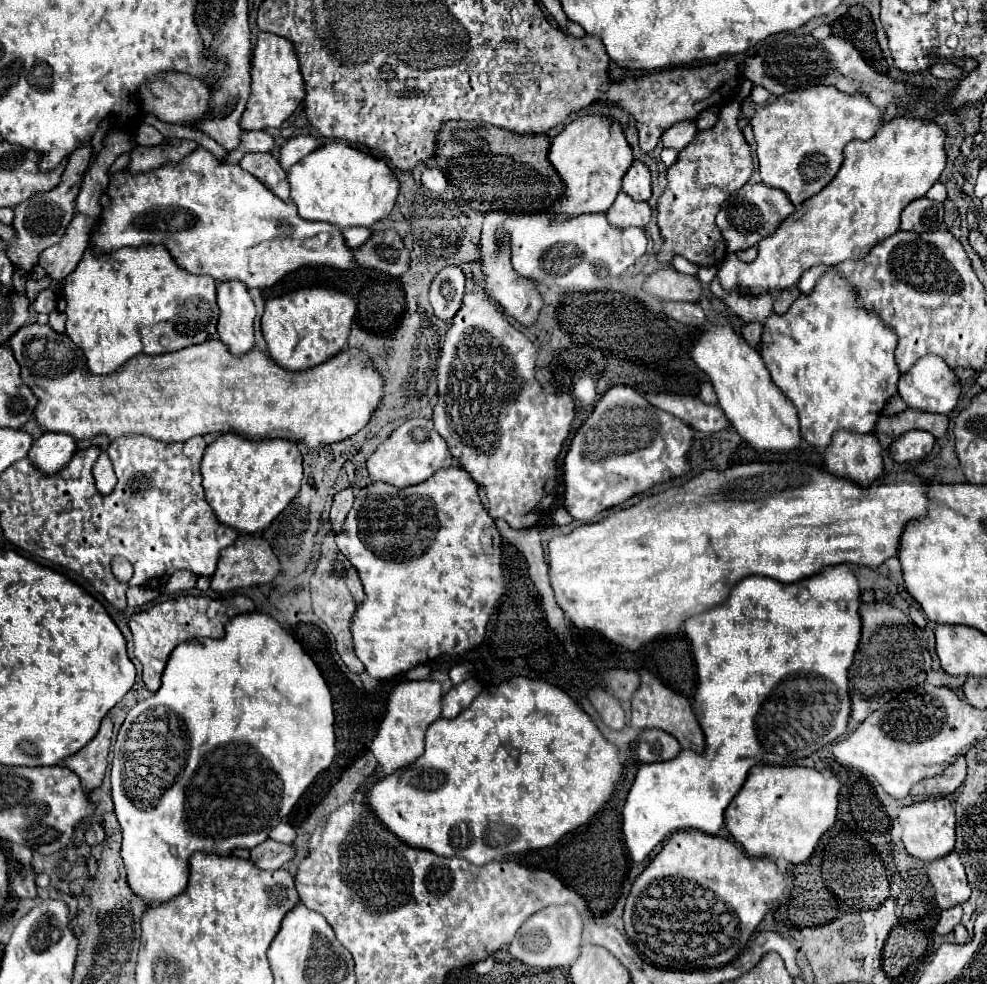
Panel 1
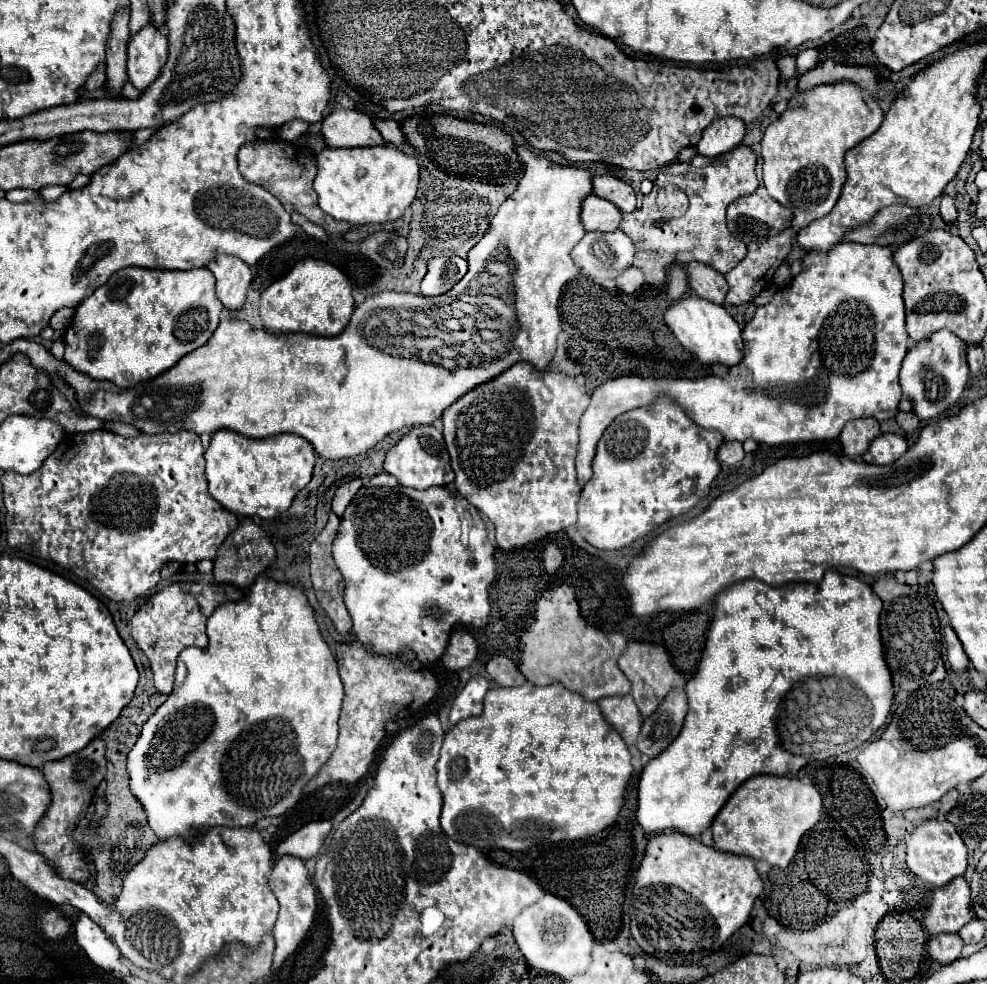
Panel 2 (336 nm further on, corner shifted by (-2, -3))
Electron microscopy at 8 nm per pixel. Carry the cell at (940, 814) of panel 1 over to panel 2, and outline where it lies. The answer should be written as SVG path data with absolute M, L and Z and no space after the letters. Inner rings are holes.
M929 819L917 825L917 829L907 839L907 867L923 883L929 883L933 887L943 887L951 883L955 877L965 875L967 847L959 837L955 825L947 819Z

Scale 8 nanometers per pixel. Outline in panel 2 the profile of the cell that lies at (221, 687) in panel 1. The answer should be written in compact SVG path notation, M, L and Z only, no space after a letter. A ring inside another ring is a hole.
M259 575L255 583L249 587L249 593L239 601L227 601L219 605L213 615L207 621L207 633L209 633L209 647L197 649L187 647L181 651L177 659L177 675L175 675L175 687L167 701L151 715L149 723L143 725L141 735L131 749L127 757L127 771L131 775L131 791L141 801L141 805L147 811L149 825L157 833L159 839L169 839L175 835L185 837L187 841L193 841L195 835L201 833L203 827L253 827L263 817L277 817L291 809L301 799L301 789L317 775L321 765L331 757L337 735L339 735L339 713L341 713L341 701L343 701L343 683L337 673L337 661L321 637L319 625L315 621L313 607L309 605L303 587L295 581L275 581L267 575Z

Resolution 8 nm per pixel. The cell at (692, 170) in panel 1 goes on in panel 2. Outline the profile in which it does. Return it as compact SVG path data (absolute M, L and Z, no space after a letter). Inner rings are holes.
M747 145L717 157L695 155L691 161L663 167L653 183L653 191L643 197L641 207L621 219L619 229L633 239L637 249L633 265L645 275L663 277L675 263L701 261L725 275L747 255L747 245L727 229L725 211L737 197L751 195L757 187L755 153ZM681 197L687 197L687 211L681 211Z

